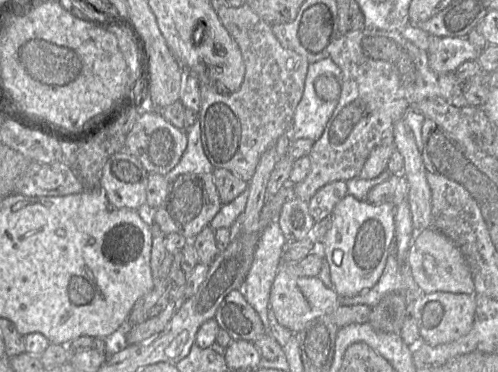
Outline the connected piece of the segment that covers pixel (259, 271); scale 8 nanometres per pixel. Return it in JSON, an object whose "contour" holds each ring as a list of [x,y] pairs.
{"contour":[[[271,222],[261,233],[253,262],[242,285],[243,295],[259,315],[266,335],[271,335],[267,314],[270,291],[282,263],[285,242],[279,223]]]}

